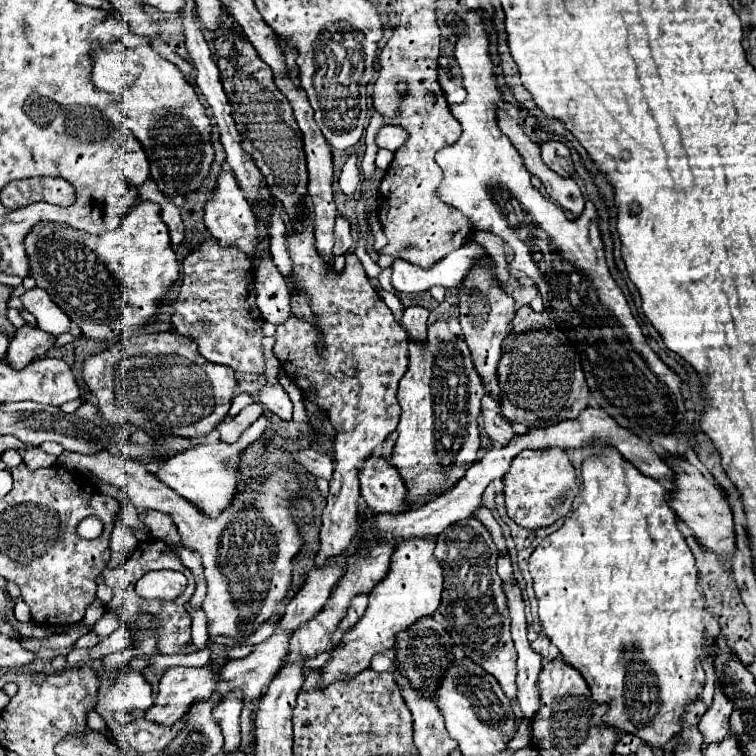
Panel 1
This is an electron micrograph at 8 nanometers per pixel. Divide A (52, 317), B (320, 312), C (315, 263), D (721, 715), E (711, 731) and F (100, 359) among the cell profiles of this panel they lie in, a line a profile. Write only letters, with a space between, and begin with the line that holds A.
A
B C
D E
F

